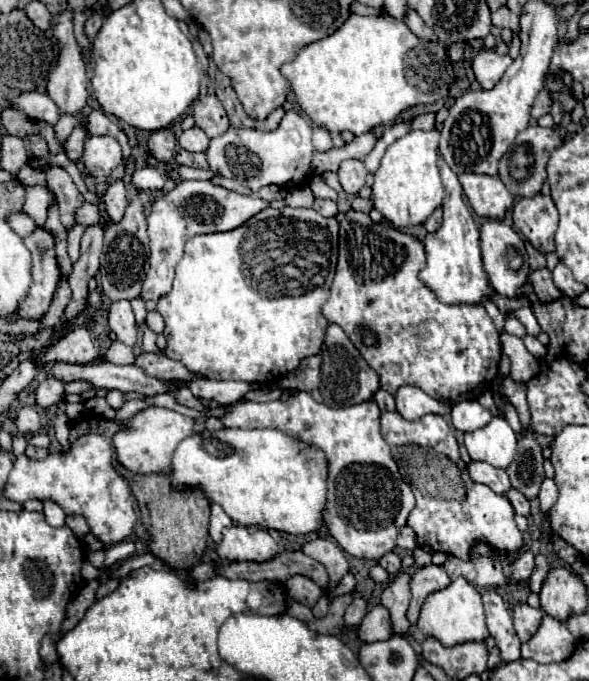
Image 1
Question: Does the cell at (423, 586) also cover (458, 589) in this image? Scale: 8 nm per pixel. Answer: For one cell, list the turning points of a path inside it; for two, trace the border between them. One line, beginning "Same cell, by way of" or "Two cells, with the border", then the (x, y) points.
Two cells, with the border (410, 624), (415, 624), (419, 619), (421, 606), (424, 605), (425, 598), (428, 598), (429, 594), (437, 590), (445, 589), (452, 581)

